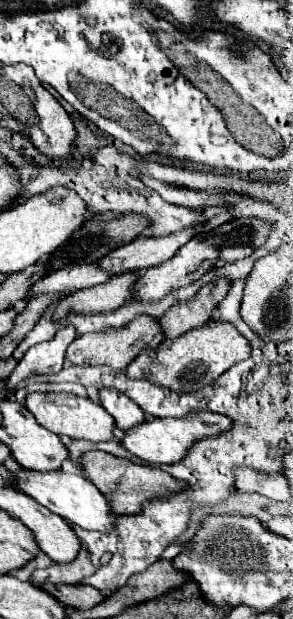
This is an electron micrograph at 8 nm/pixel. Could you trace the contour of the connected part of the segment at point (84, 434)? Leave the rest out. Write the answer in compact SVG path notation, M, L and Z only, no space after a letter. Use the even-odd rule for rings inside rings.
M31 393L27 395L25 407L35 415L37 423L49 429L51 433L67 435L69 439L87 439L93 443L113 439L115 419L109 413L105 413L101 405L93 403L87 397L77 397L69 393Z

